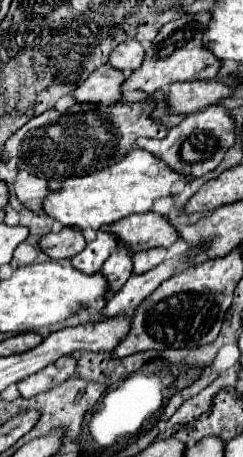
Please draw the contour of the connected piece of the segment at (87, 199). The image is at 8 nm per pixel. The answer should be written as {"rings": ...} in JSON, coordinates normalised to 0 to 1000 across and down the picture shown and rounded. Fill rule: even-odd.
{"rings":[[[560,324],[519,337],[519,346],[486,359],[461,359],[428,372],[370,376],[354,385],[305,385],[272,389],[239,420],[206,425],[181,438],[181,460],[214,477],[230,477],[255,495],[305,495],[305,499],[387,499],[444,495],[494,477],[519,477],[535,468],[584,468],[626,460],[634,438],[708,429],[716,398],[782,398],[782,385],[749,385],[724,372],[700,372],[667,354],[667,346],[626,341],[609,328]]]}

